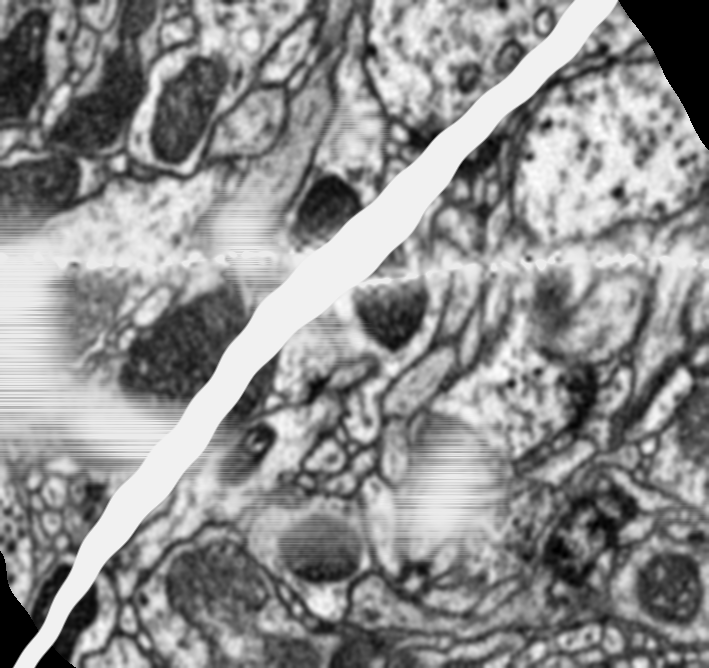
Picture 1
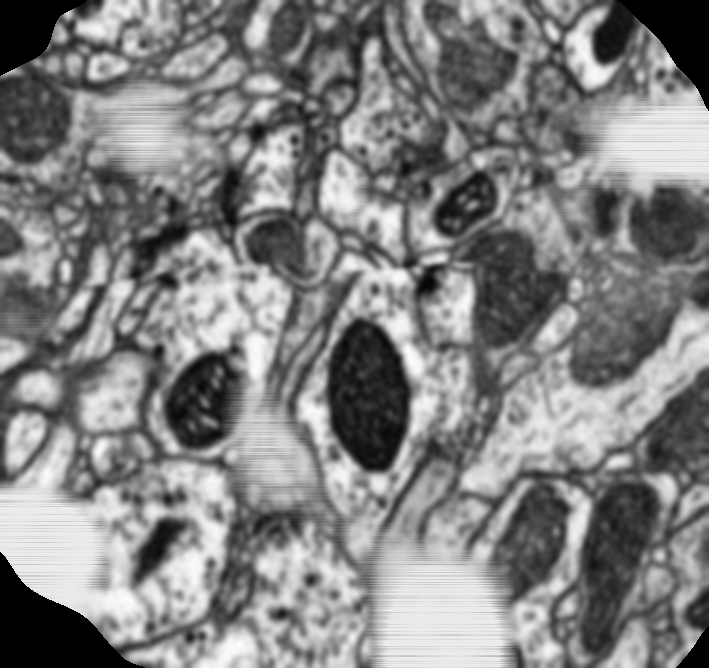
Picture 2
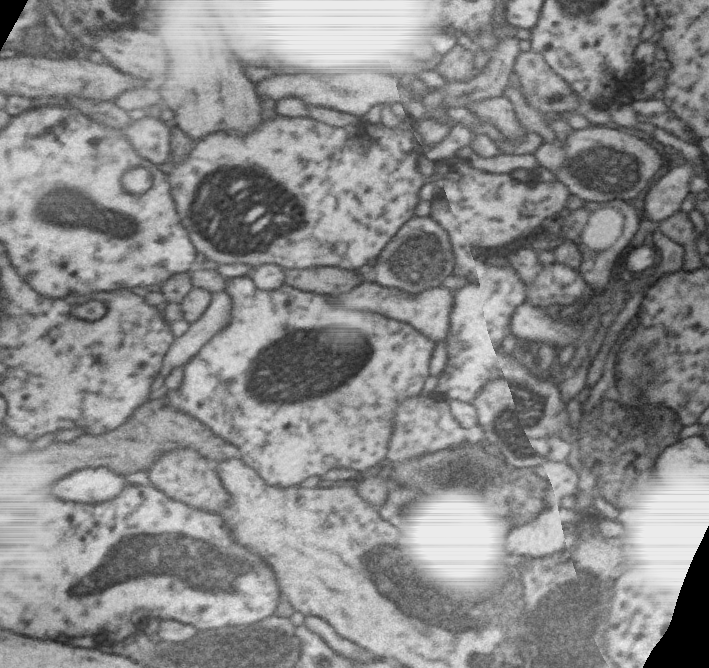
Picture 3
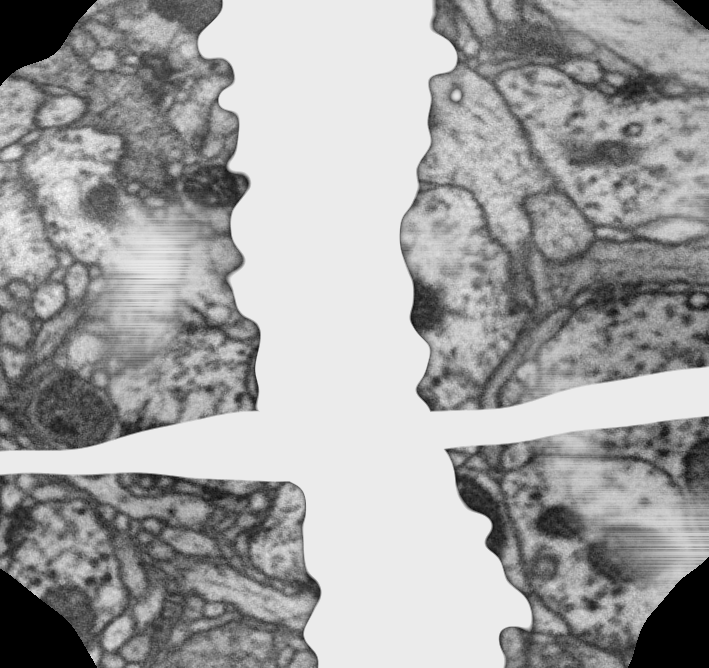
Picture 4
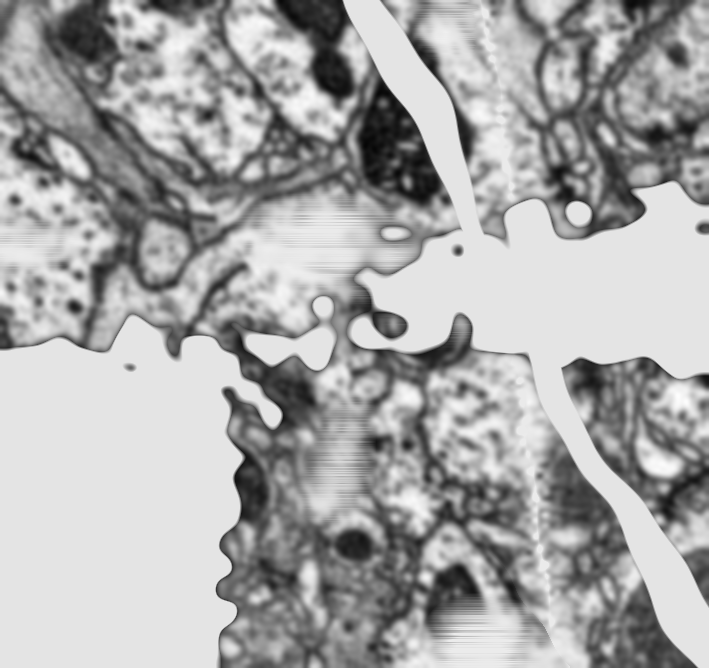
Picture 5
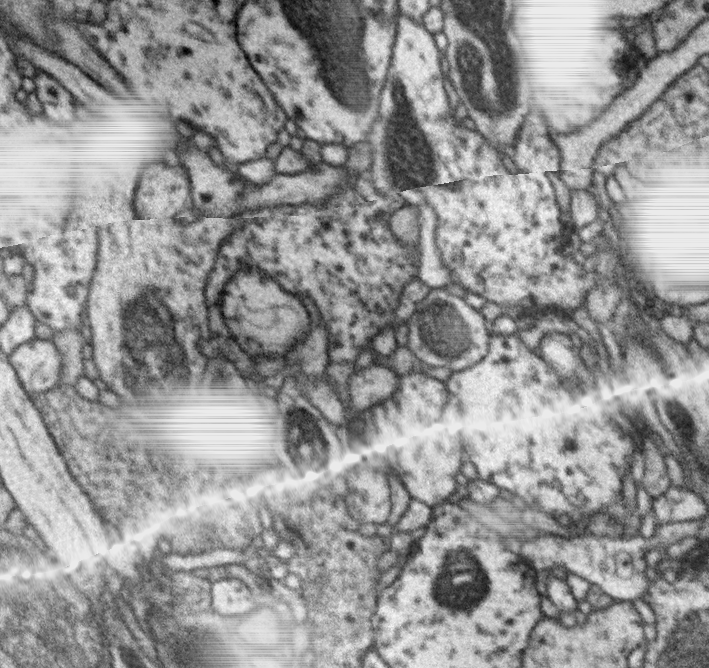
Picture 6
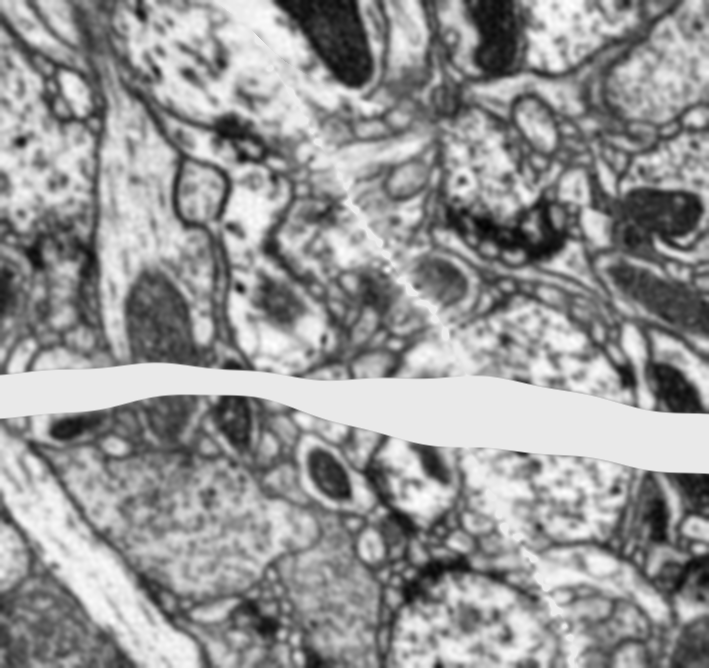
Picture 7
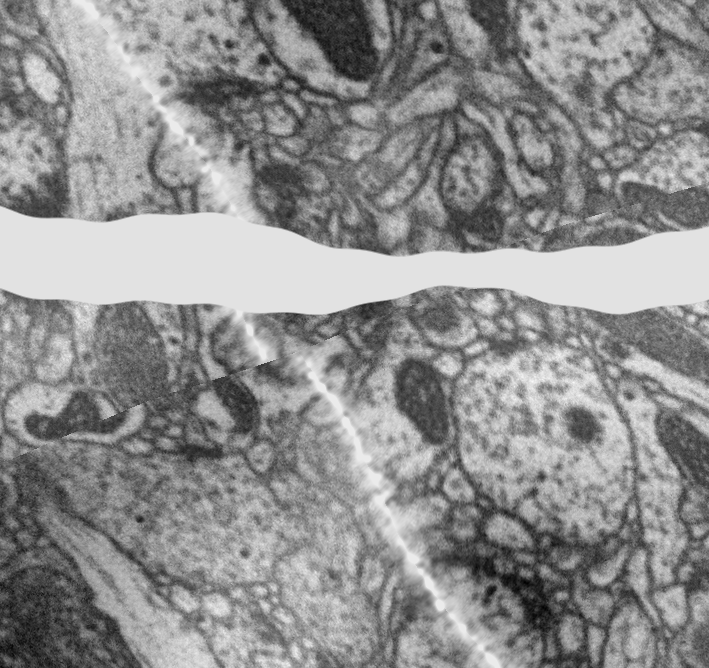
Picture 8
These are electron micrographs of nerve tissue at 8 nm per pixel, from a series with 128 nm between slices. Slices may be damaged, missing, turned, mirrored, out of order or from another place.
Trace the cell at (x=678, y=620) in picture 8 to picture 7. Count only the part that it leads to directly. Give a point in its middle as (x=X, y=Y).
(x=564, y=567)

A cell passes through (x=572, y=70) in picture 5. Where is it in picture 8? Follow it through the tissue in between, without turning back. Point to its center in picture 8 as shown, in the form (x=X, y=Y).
(x=531, y=143)

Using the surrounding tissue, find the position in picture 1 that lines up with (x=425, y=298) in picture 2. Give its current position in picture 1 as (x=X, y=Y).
(x=315, y=373)

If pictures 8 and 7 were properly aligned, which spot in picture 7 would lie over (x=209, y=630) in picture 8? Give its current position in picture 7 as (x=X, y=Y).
(x=207, y=636)

